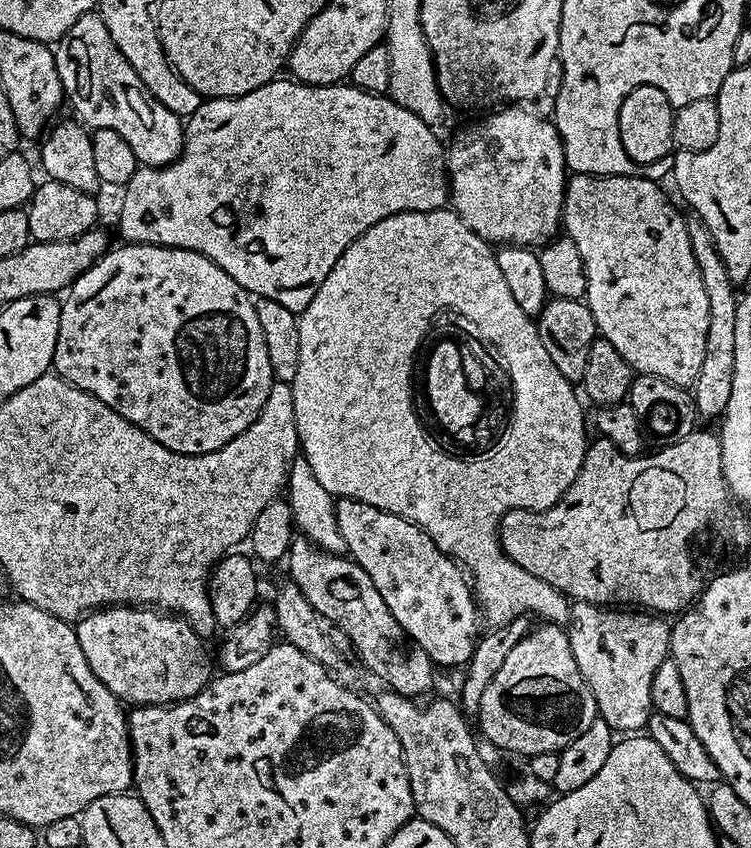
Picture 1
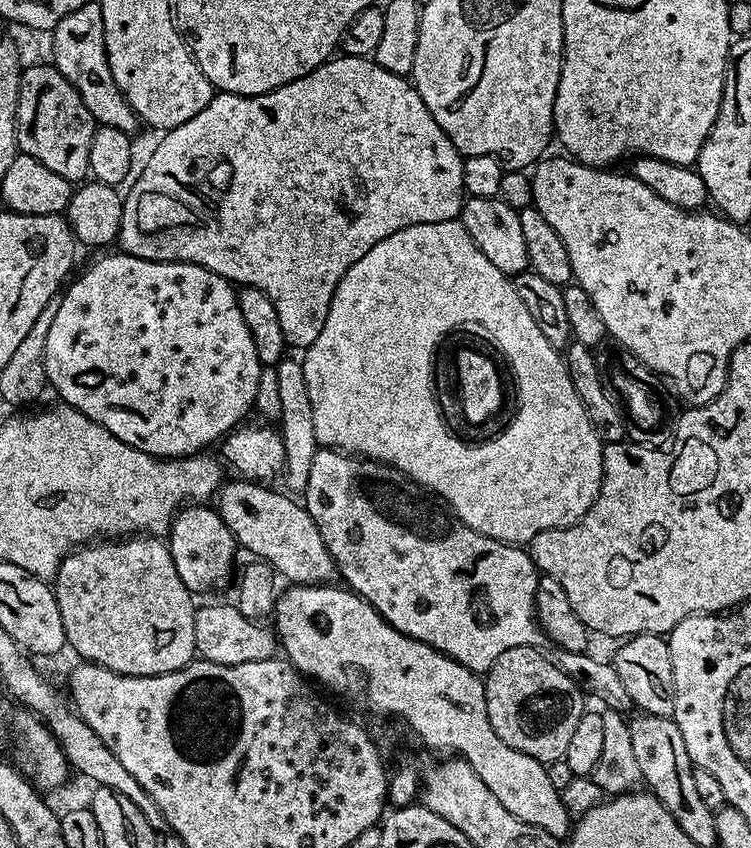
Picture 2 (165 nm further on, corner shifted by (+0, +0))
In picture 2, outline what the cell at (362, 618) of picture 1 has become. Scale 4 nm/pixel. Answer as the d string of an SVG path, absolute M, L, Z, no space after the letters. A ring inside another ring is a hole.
M232 478L227 482L221 483L218 488L218 495L214 500L214 508L220 513L222 522L234 534L237 545L244 548L253 557L259 558L265 564L276 571L277 577L288 579L289 585L293 584L318 584L327 585L337 579L336 563L326 550L326 542L322 542L322 534L318 526L314 526L314 518L306 511L303 503L299 499L293 498L287 491L271 492L271 487L261 486L259 483L243 478Z

